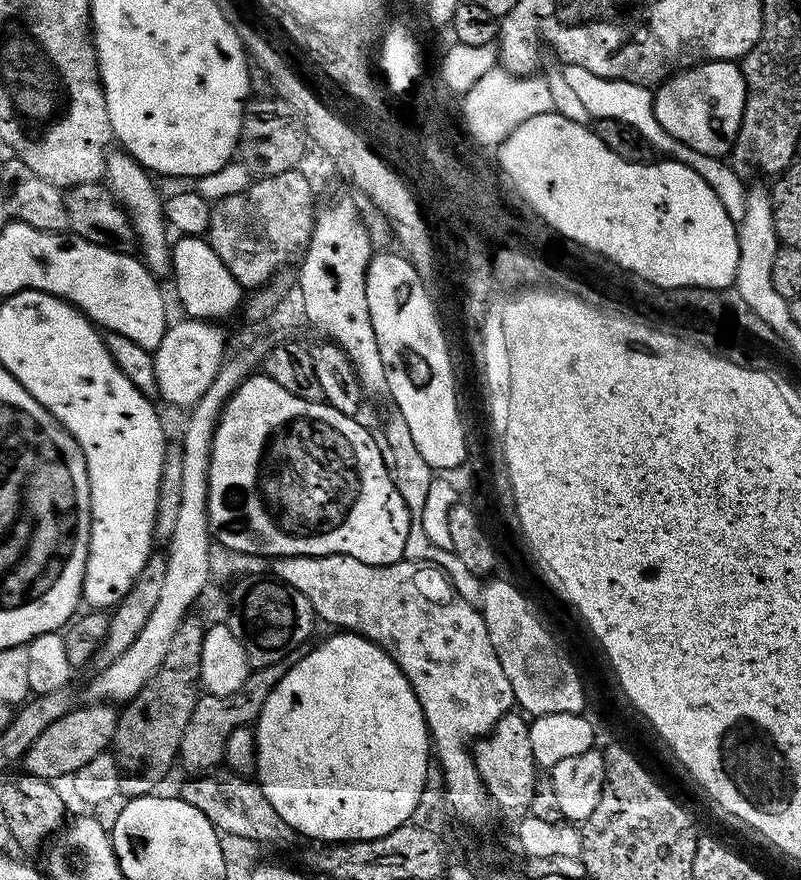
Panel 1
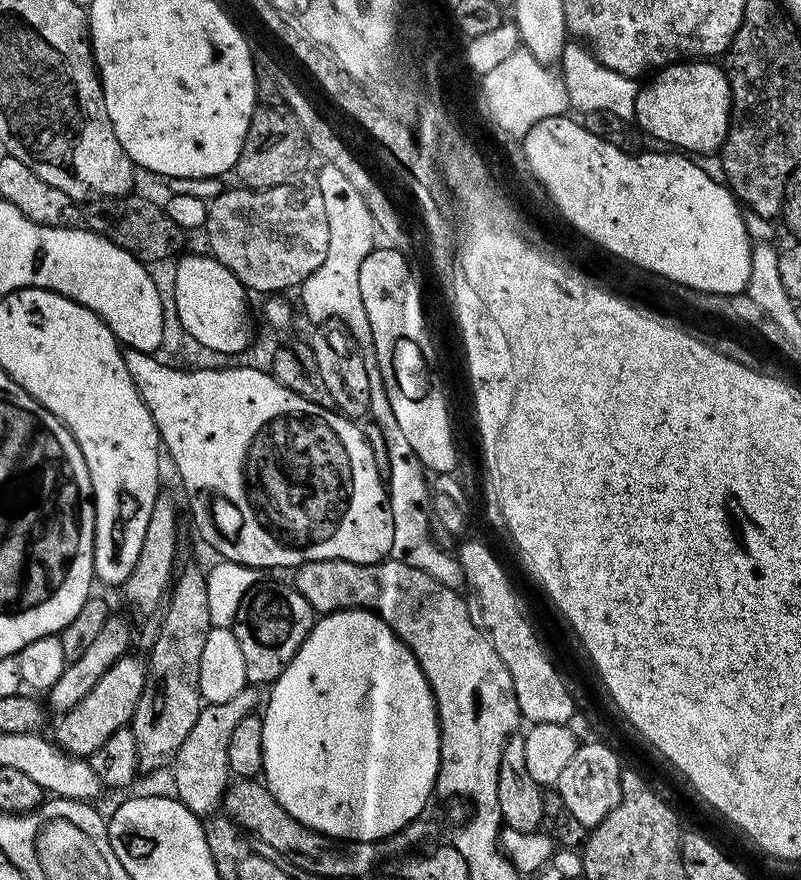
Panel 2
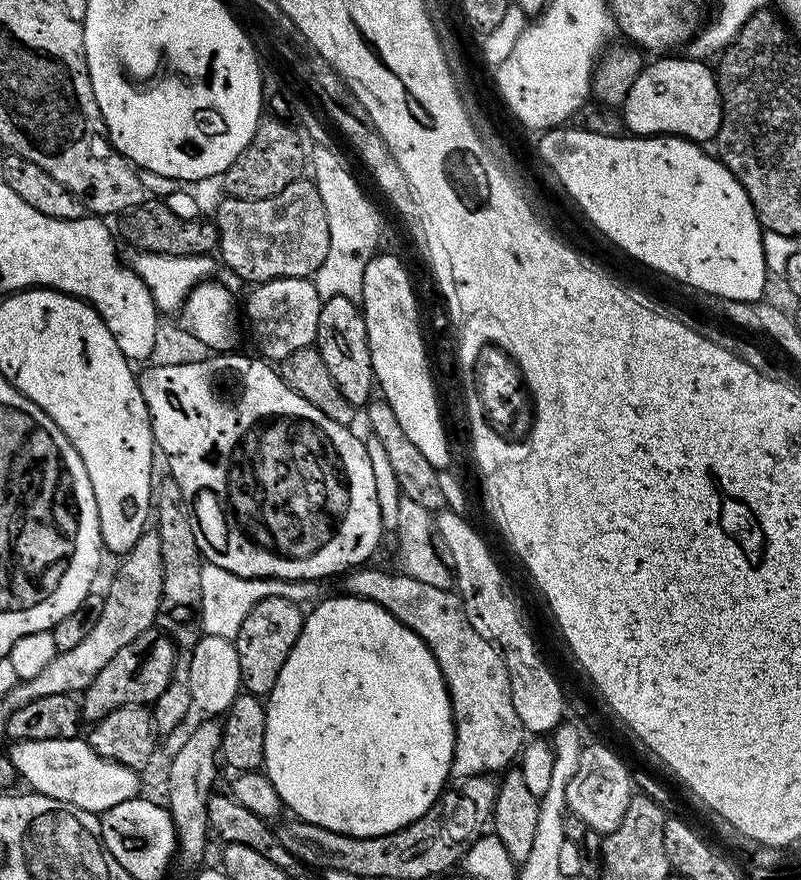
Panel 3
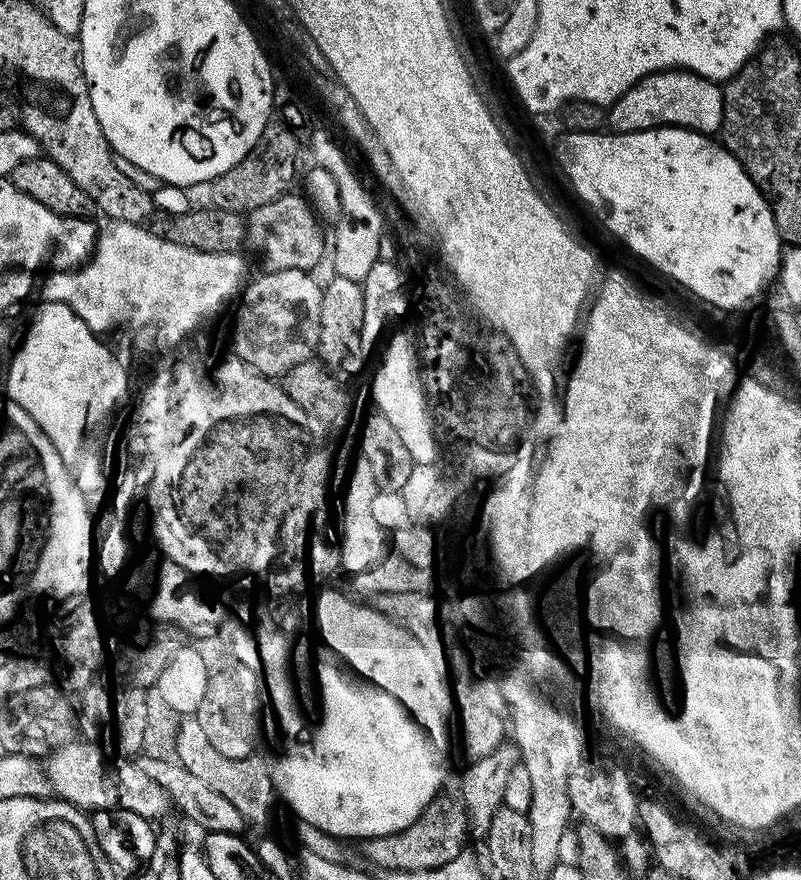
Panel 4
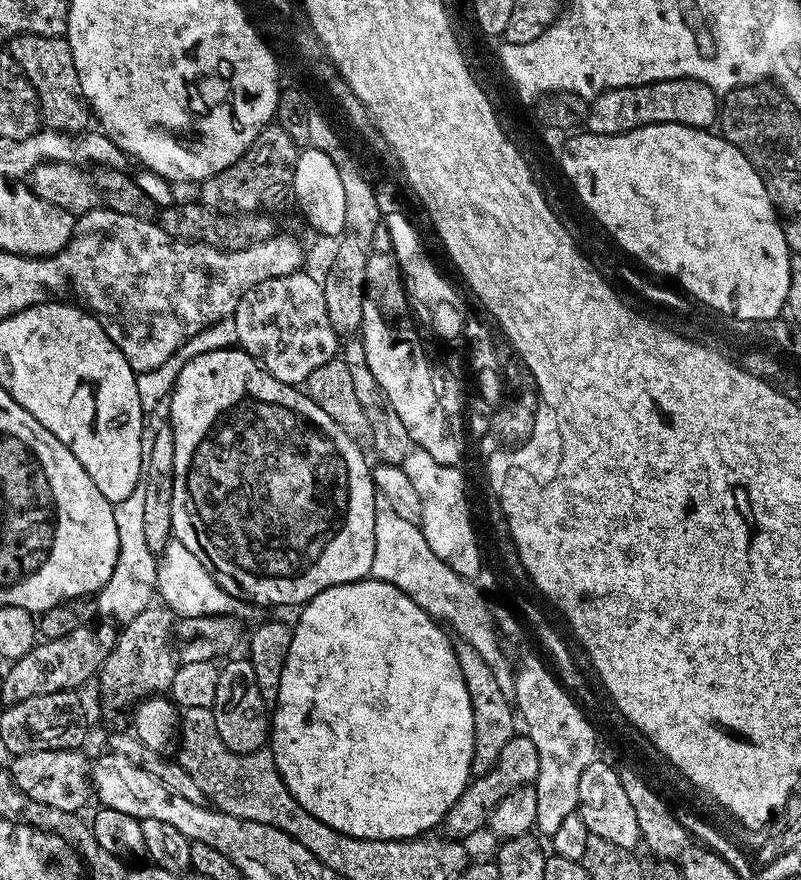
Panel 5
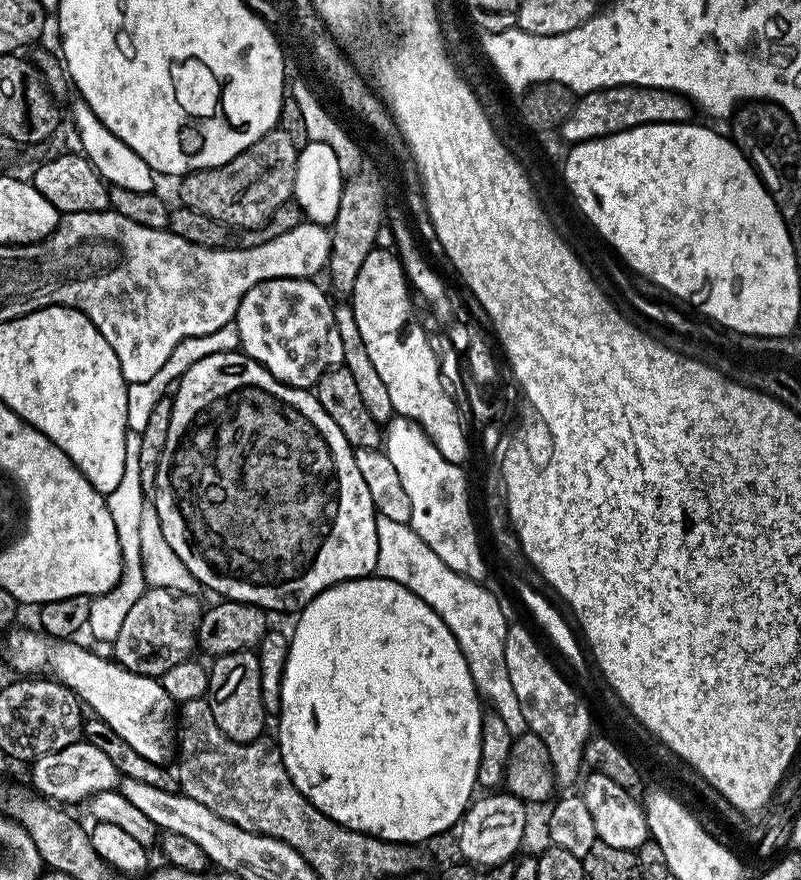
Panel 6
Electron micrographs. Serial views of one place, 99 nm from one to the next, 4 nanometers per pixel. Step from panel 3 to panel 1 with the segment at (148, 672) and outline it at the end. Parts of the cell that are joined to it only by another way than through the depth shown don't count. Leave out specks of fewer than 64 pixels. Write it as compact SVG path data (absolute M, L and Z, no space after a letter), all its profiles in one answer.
M90 702L84 707L73 707L58 722L46 726L38 738L22 757L23 771L30 776L49 782L60 782L60 779L71 778L75 772L82 770L90 758L109 751L112 735L116 732L117 709L107 702Z

